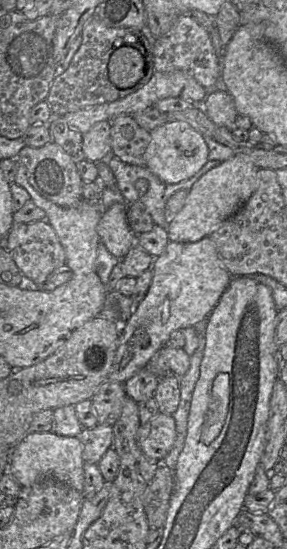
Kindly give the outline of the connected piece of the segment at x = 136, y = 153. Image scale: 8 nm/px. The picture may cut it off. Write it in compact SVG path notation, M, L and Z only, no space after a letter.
M119 115L110 121L111 150L121 161L145 166L145 152L150 142L150 132L137 124L132 116Z

